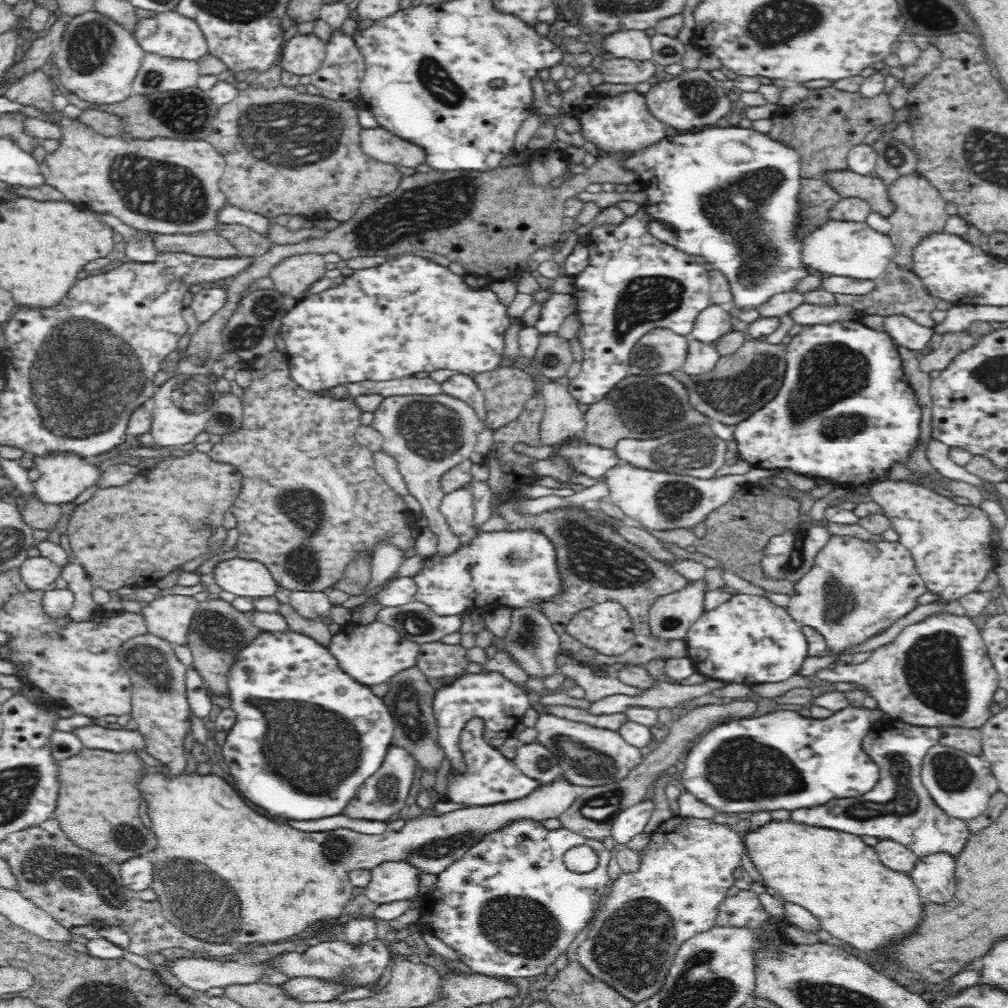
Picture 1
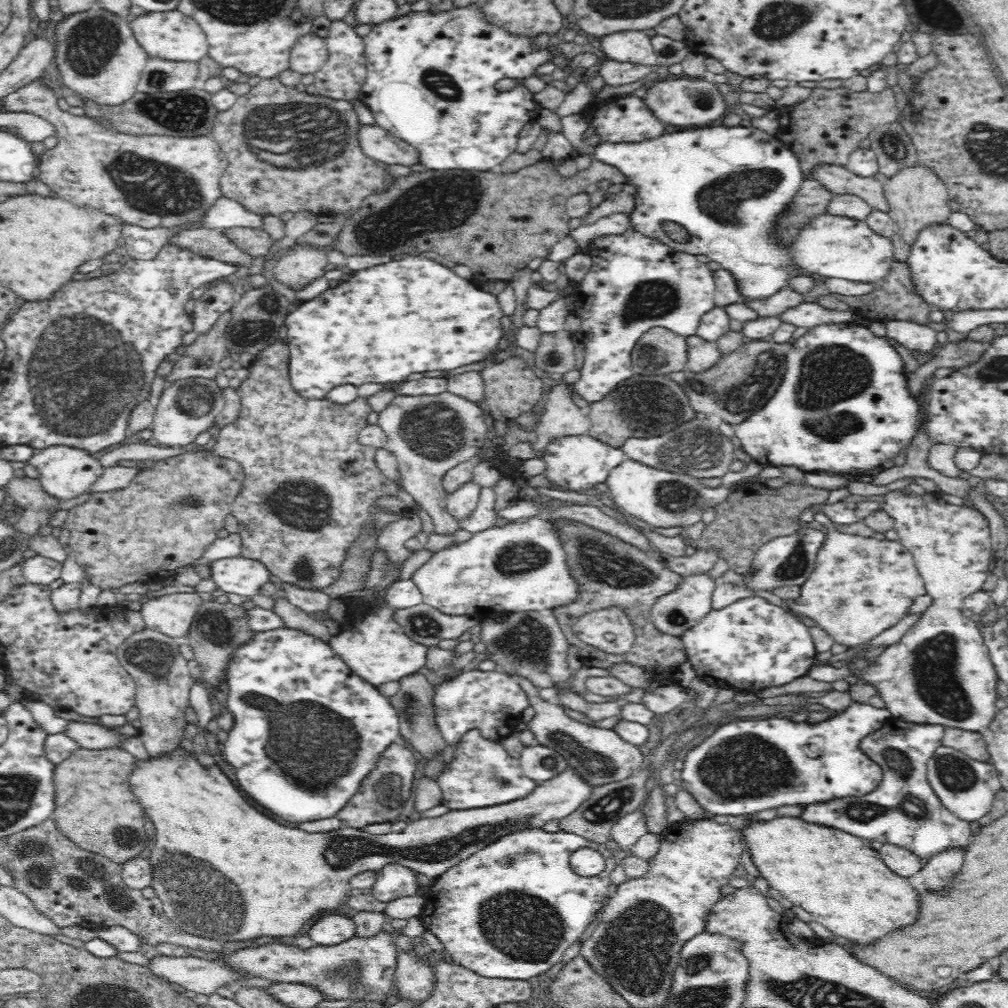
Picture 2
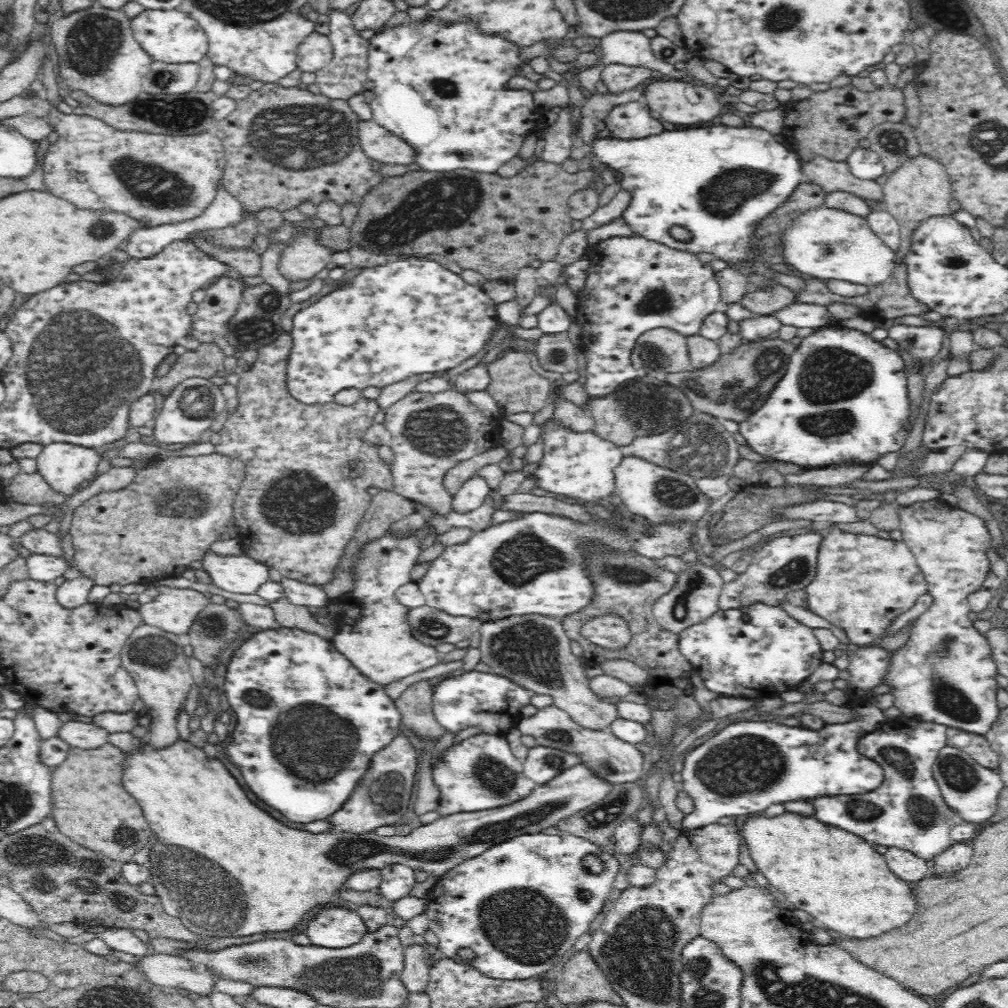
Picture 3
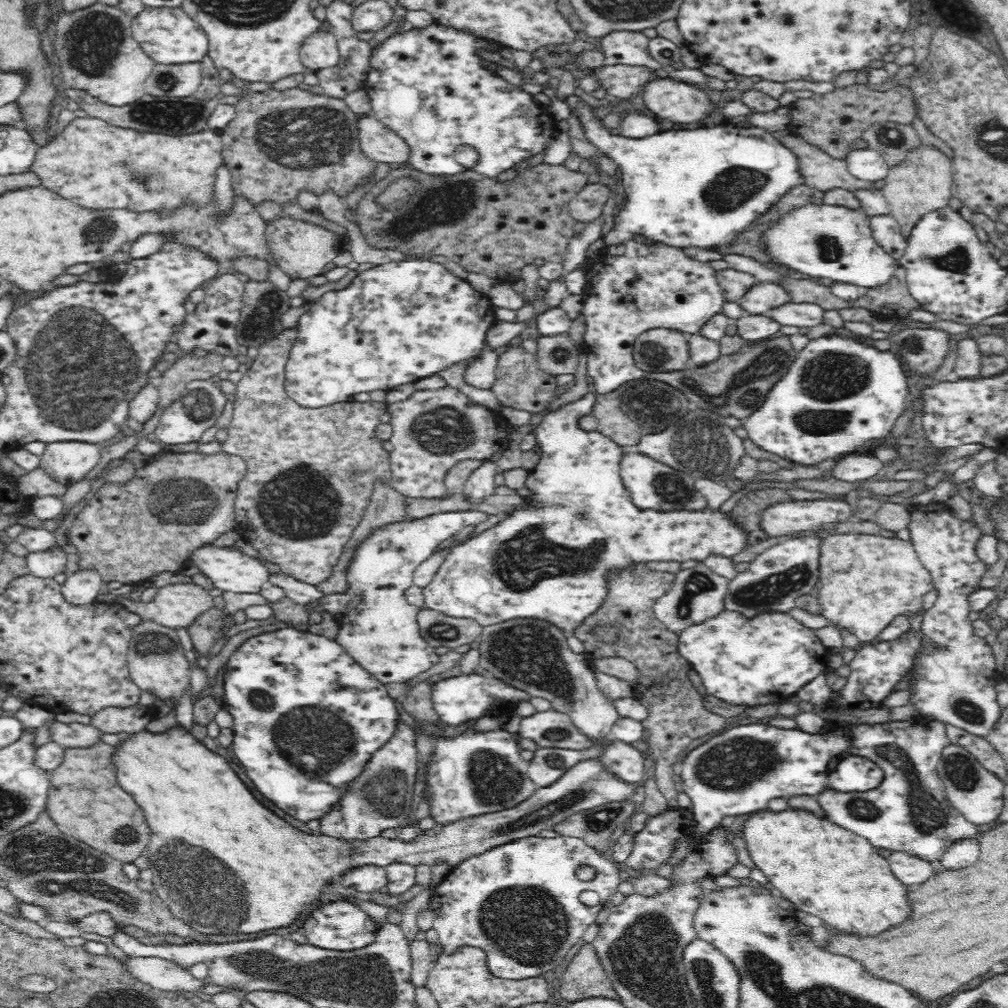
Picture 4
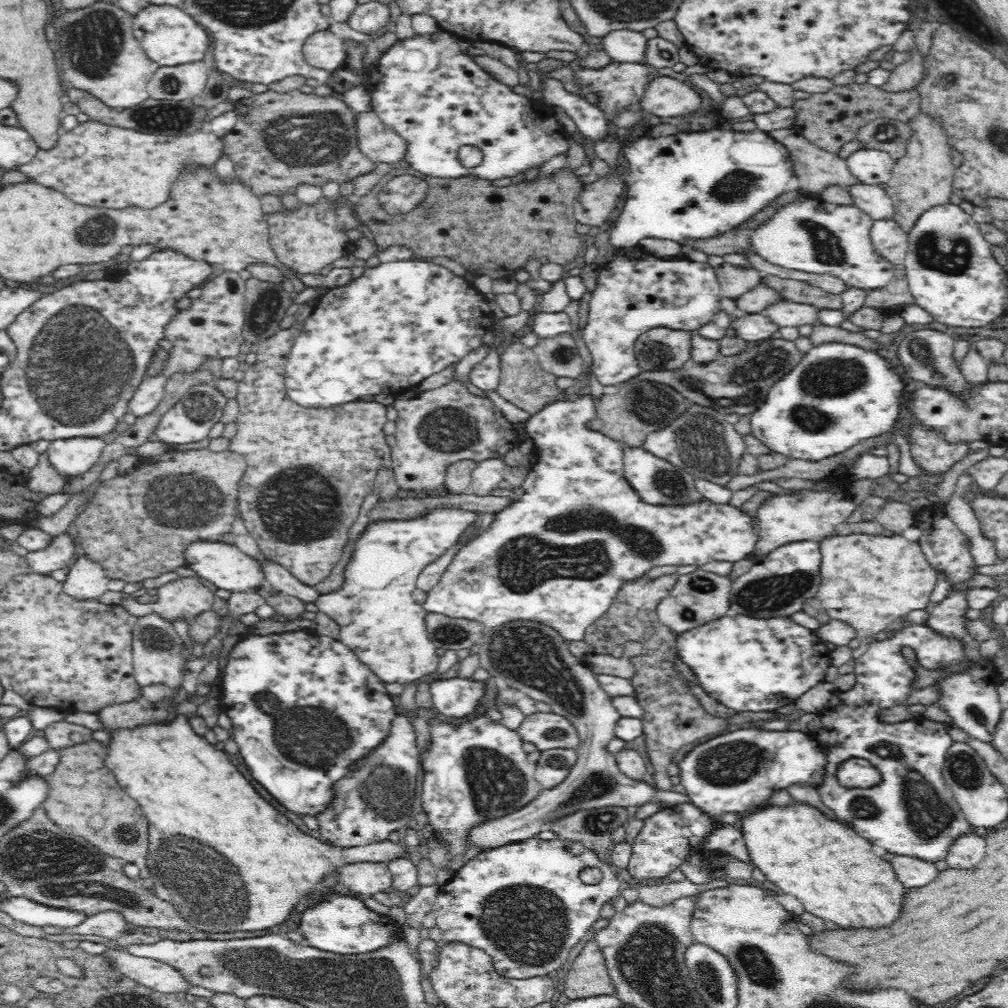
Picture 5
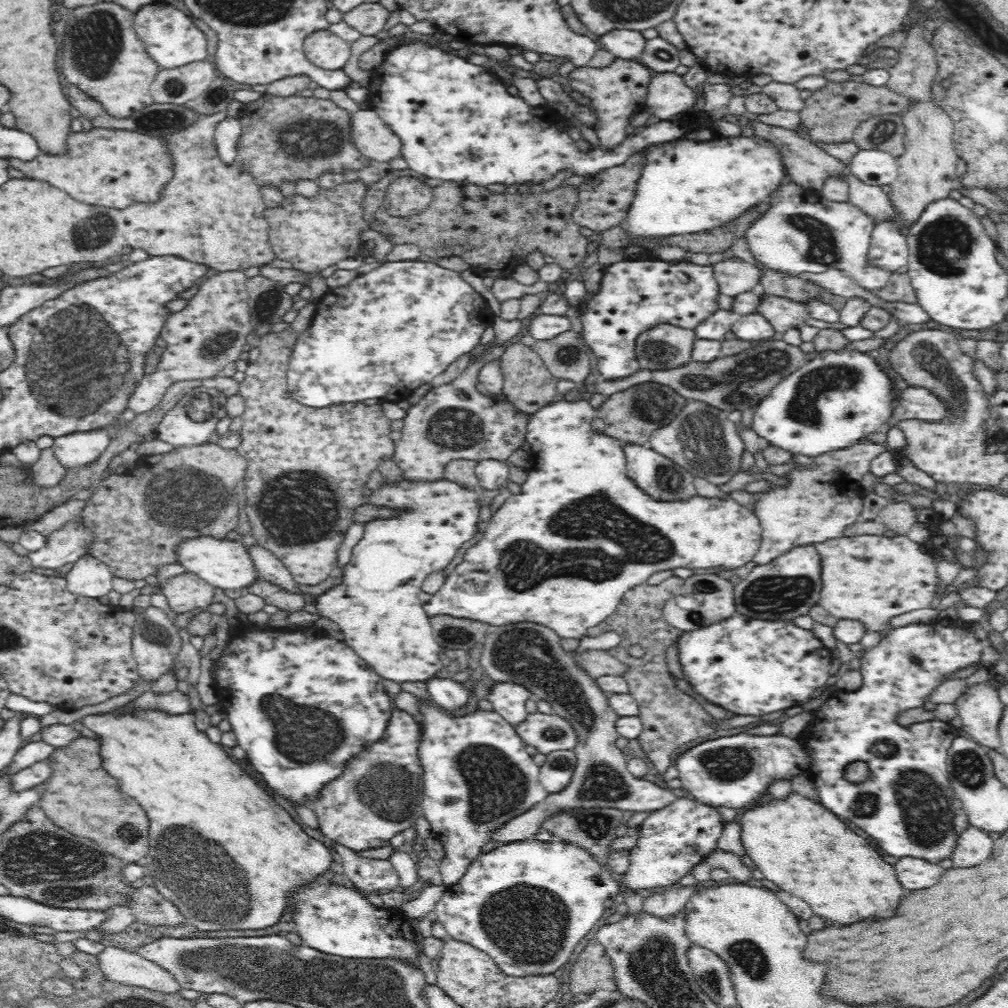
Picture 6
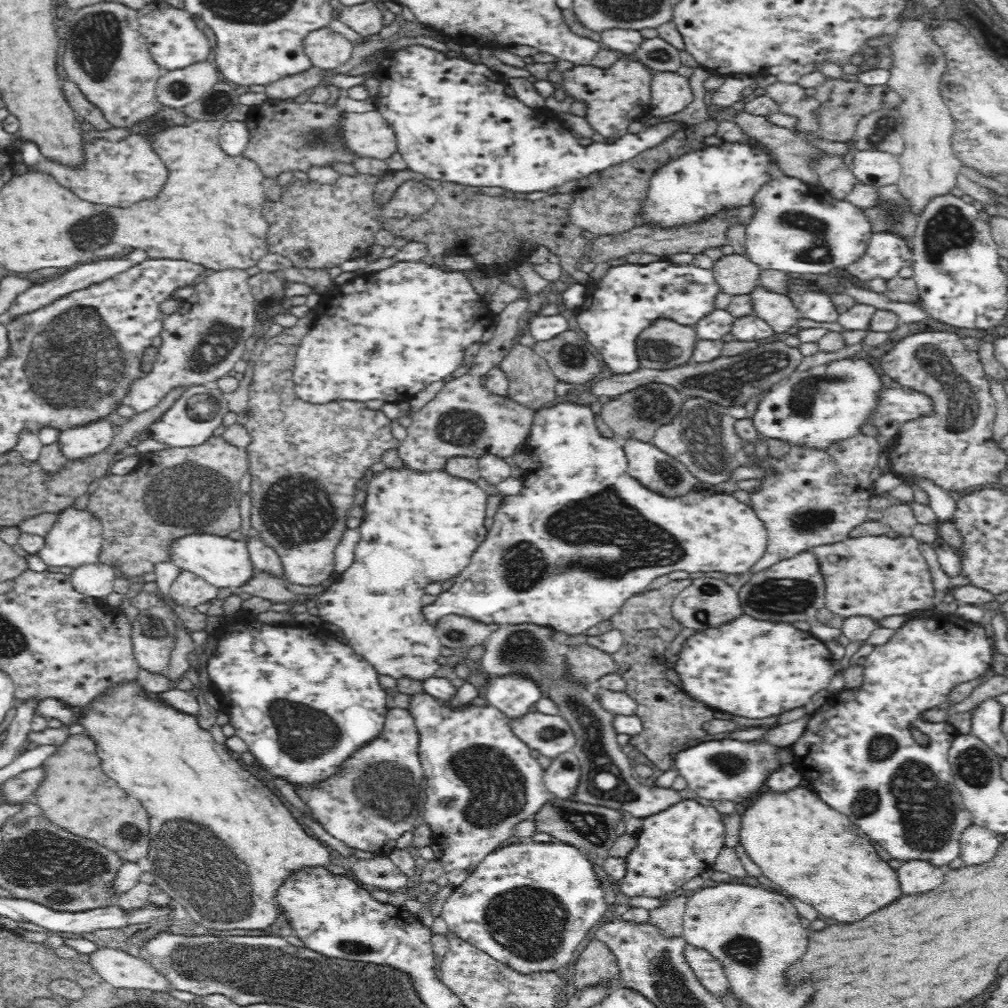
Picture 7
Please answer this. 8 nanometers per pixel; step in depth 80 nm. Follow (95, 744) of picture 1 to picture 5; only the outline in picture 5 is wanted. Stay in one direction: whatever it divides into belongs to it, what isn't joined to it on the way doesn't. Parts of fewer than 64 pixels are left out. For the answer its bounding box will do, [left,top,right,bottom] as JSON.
[43,721,92,750]

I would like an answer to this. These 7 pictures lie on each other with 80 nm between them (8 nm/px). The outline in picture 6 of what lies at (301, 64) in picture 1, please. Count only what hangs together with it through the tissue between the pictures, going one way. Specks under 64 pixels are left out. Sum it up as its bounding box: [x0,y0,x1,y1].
[303,29,350,71]

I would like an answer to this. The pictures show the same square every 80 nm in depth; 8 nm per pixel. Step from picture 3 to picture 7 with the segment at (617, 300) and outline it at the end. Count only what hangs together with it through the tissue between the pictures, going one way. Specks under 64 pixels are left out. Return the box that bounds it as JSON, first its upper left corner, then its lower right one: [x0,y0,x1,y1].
[577,259,721,375]

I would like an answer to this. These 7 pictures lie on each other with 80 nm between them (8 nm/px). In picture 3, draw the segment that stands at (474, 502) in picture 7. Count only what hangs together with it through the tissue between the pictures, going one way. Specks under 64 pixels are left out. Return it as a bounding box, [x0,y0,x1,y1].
[331,489,496,684]

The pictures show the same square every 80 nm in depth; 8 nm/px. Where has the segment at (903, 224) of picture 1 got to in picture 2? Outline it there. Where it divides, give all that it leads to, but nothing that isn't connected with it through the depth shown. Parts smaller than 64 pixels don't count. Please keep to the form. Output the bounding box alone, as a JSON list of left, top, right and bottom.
[884,164,951,263]

